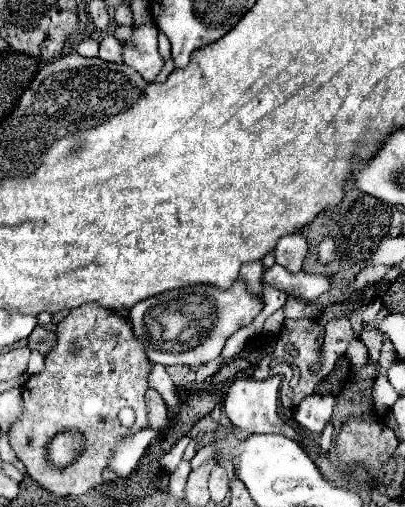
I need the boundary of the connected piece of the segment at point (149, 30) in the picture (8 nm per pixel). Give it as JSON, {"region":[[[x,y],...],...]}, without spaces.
{"region":[[[146,22],[144,26],[134,26],[134,36],[124,46],[124,64],[132,66],[146,82],[152,82],[164,60],[158,54],[158,28],[154,22]]]}

